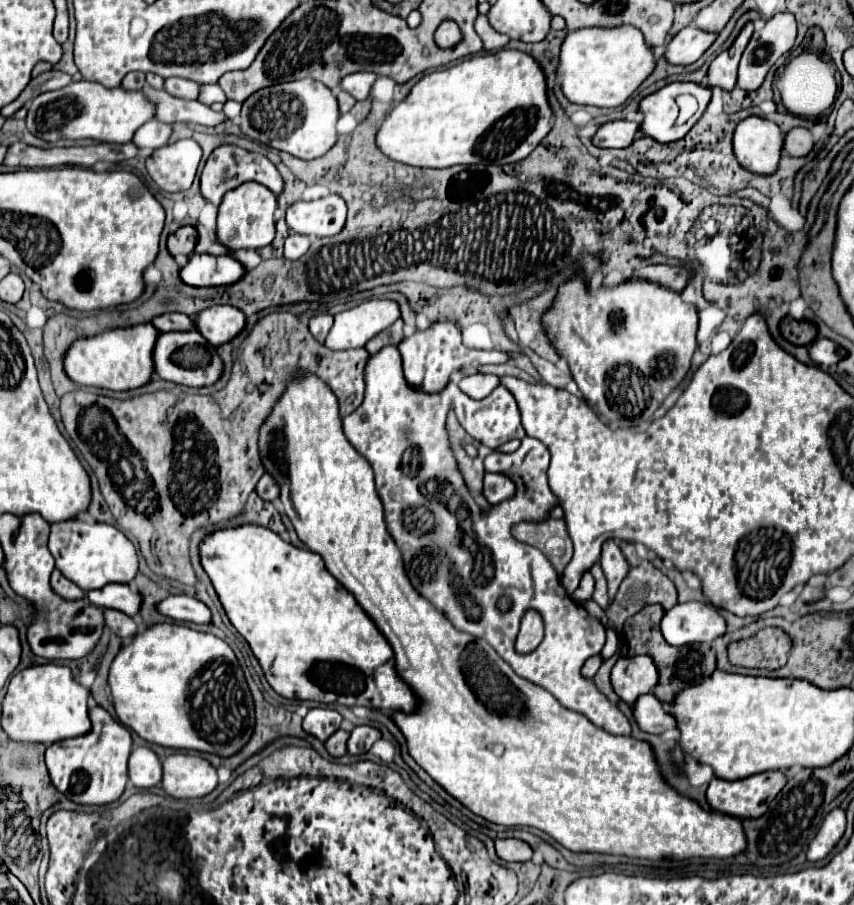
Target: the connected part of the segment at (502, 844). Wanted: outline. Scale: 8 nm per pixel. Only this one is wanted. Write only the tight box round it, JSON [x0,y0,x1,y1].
[496,839,532,861]

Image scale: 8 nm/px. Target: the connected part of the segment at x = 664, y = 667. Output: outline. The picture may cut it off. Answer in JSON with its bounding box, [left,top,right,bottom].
[622,605,716,705]

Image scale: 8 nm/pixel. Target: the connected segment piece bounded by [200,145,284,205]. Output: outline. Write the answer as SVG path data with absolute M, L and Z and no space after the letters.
M220 145L212 151L212 155L208 157L206 165L204 165L204 171L200 175L200 187L202 187L202 195L214 203L214 205L220 205L222 201L222 195L226 195L228 191L236 189L238 185L246 183L246 181L258 181L262 183L264 187L268 187L274 195L278 195L282 191L282 177L280 173L276 171L276 167L260 153L250 153L242 147L236 147L236 145Z

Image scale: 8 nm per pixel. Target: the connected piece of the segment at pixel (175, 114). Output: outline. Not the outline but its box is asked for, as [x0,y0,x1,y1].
[144,87,226,127]

